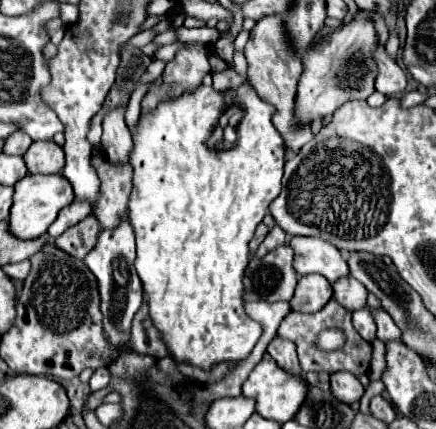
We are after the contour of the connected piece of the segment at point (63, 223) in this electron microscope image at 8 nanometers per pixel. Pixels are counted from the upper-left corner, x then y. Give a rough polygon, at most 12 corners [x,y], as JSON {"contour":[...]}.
{"contour":[[73,201],[59,211],[49,227],[51,237],[63,235],[91,213],[89,205]]}

